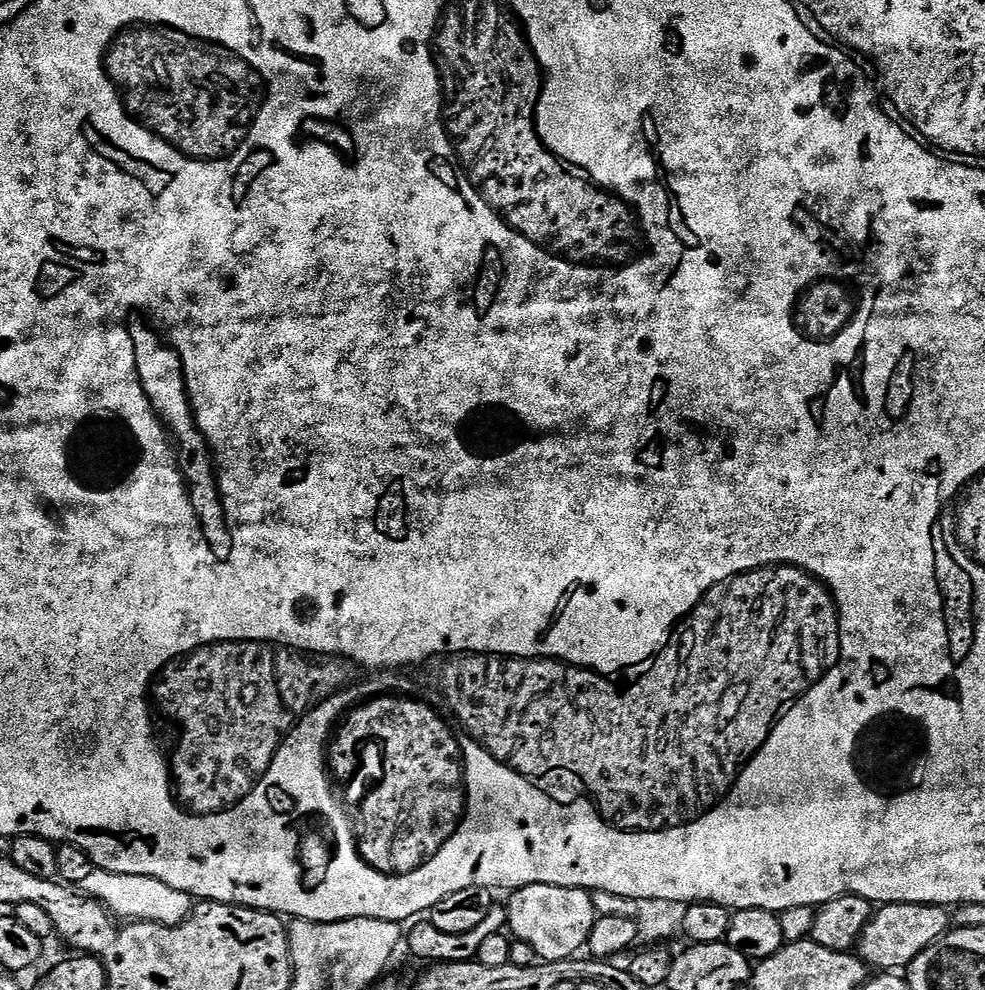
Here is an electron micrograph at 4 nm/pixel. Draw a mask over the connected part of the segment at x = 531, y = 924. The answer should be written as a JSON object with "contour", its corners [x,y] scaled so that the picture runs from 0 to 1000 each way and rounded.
{"contour":[[[539,893],[523,898],[517,905],[520,906],[514,910],[515,940],[523,948],[541,957],[542,964],[549,971],[580,970],[594,961],[599,939],[603,939],[603,931],[607,924],[598,898]]]}

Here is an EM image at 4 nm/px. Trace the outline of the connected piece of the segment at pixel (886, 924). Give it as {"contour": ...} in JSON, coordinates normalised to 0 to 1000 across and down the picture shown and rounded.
{"contour":[[[898,913],[873,944],[871,965],[889,980],[918,980],[950,949],[964,940],[964,921],[953,913]]]}

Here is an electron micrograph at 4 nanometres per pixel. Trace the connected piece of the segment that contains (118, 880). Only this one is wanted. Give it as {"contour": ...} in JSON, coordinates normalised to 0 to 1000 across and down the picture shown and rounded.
{"contour":[[[98,879],[95,883],[91,883],[91,887],[87,887],[87,891],[83,891],[79,897],[86,905],[101,909],[115,925],[126,931],[147,929],[157,933],[177,935],[190,929],[195,924],[197,916],[196,905],[185,899],[177,899],[177,895],[169,895],[169,891],[164,891],[160,887]]]}

